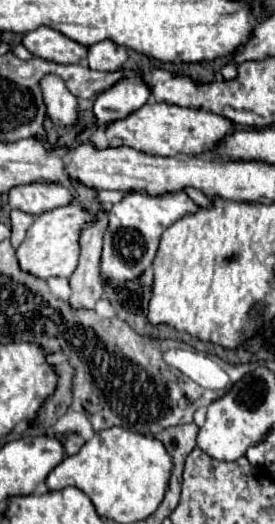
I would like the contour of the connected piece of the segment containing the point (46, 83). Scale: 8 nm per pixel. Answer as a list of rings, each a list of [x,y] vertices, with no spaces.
[[[47,74],[41,78],[41,92],[43,92],[43,102],[47,116],[57,124],[57,126],[73,126],[79,120],[77,114],[77,98],[67,90],[65,82],[55,76]]]

